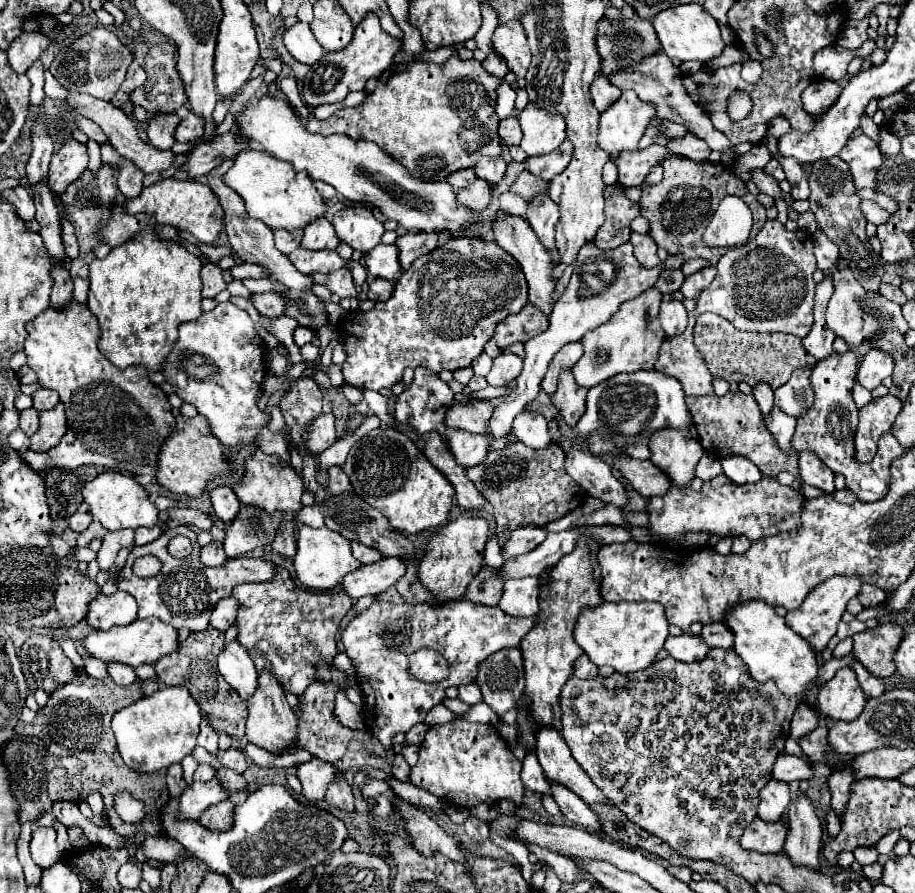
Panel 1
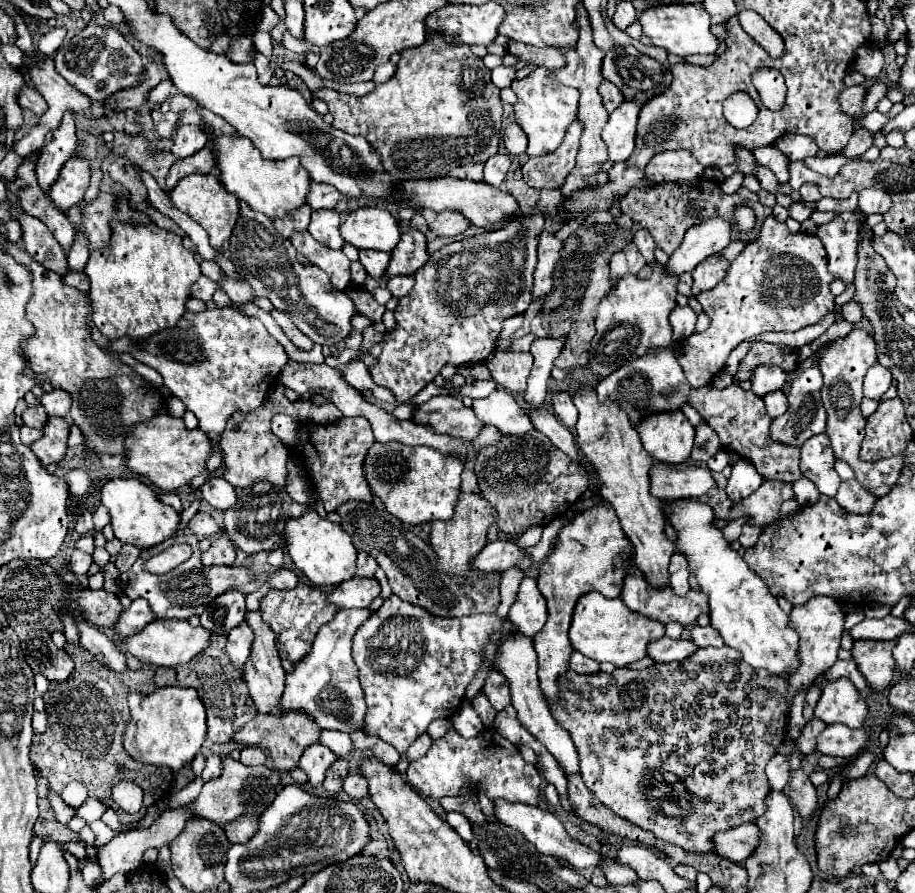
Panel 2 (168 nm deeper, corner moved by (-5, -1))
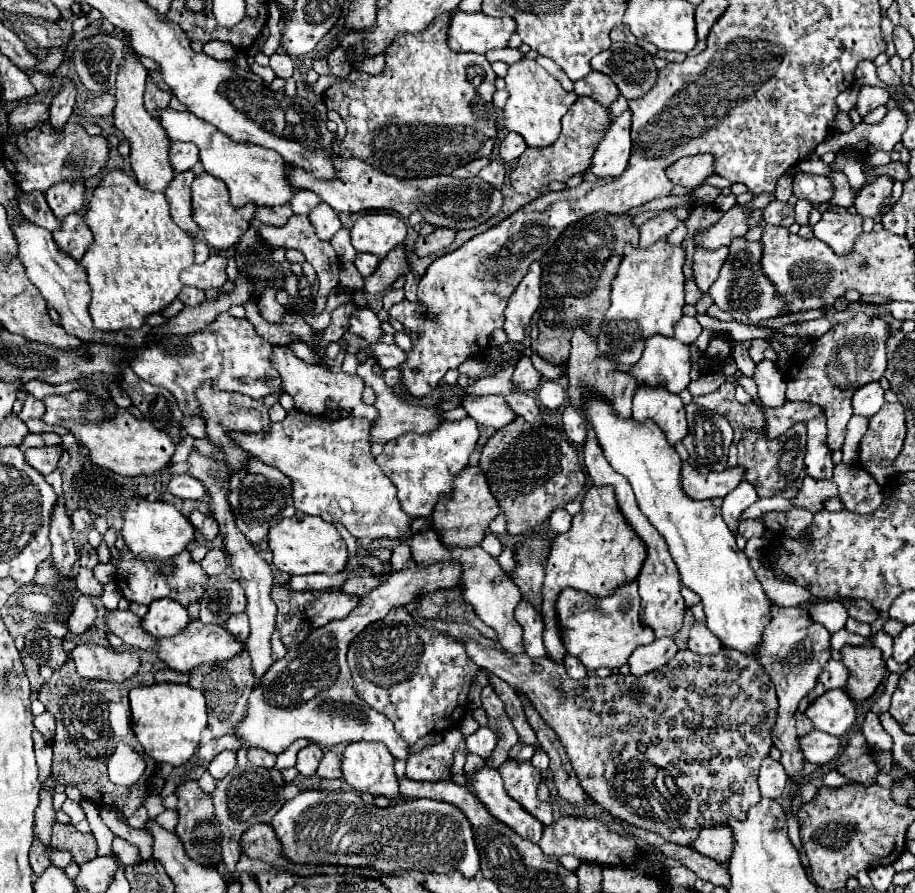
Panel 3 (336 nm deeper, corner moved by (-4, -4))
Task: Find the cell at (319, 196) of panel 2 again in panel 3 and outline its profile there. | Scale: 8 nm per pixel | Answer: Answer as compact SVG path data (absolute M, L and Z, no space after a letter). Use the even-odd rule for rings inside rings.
M299 189L291 201L291 209L295 215L309 215L309 211L313 207L317 207L321 203L321 197L315 195L313 191L305 191L305 189Z

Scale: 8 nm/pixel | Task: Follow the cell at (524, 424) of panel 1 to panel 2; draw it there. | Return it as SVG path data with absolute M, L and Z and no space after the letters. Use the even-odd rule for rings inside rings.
M494 390L490 396L474 400L472 408L482 424L496 426L506 434L526 434L534 428L526 410L506 390Z

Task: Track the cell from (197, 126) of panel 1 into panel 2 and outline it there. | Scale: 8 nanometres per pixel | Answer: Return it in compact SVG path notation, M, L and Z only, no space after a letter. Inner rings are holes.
M182 126L174 138L172 138L172 146L170 152L182 160L188 156L194 156L194 152L200 152L204 146L208 144L208 136L198 128L198 126Z

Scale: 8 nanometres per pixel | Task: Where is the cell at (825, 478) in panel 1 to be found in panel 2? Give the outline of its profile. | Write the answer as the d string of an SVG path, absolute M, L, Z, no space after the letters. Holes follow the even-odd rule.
M816 434L804 442L800 470L824 496L836 496L842 480L834 470L834 450L826 434Z

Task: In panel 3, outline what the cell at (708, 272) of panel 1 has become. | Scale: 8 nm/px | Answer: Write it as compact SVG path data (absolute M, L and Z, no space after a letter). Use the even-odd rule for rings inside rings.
M719 247L715 251L705 251L705 249L695 251L695 255L693 255L693 279L703 293L707 293L709 287L713 285L713 281L717 281L719 271L721 271L723 263L727 261L727 255L729 255L727 247Z

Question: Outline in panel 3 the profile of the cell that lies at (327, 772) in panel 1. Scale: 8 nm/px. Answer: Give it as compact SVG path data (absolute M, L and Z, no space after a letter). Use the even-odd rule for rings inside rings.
M307 745L305 749L301 749L297 753L297 771L305 777L313 777L317 773L317 767L319 767L319 761L323 759L323 749L319 745Z

